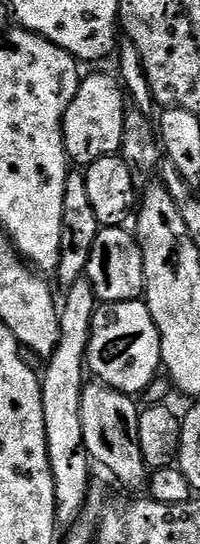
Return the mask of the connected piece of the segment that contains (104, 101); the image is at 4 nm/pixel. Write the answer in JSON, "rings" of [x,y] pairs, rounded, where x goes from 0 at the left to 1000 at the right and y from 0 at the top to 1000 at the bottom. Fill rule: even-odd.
{"rings":[[[480,134],[465,142],[425,140],[350,197],[330,197],[310,272],[365,305],[435,307],[490,292],[600,279],[620,246],[630,173],[605,151],[575,140],[560,142],[535,142],[520,134]]]}

